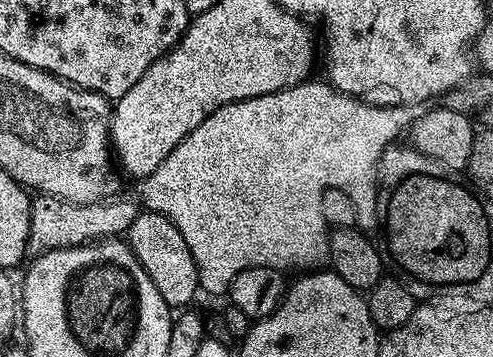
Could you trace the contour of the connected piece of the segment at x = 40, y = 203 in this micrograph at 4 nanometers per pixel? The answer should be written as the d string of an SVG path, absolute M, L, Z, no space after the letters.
M42 193L34 196L30 209L28 254L34 257L53 248L76 247L83 243L96 242L102 238L126 234L129 225L138 217L140 208L137 203L135 205L127 199L115 198L91 203L73 203Z

